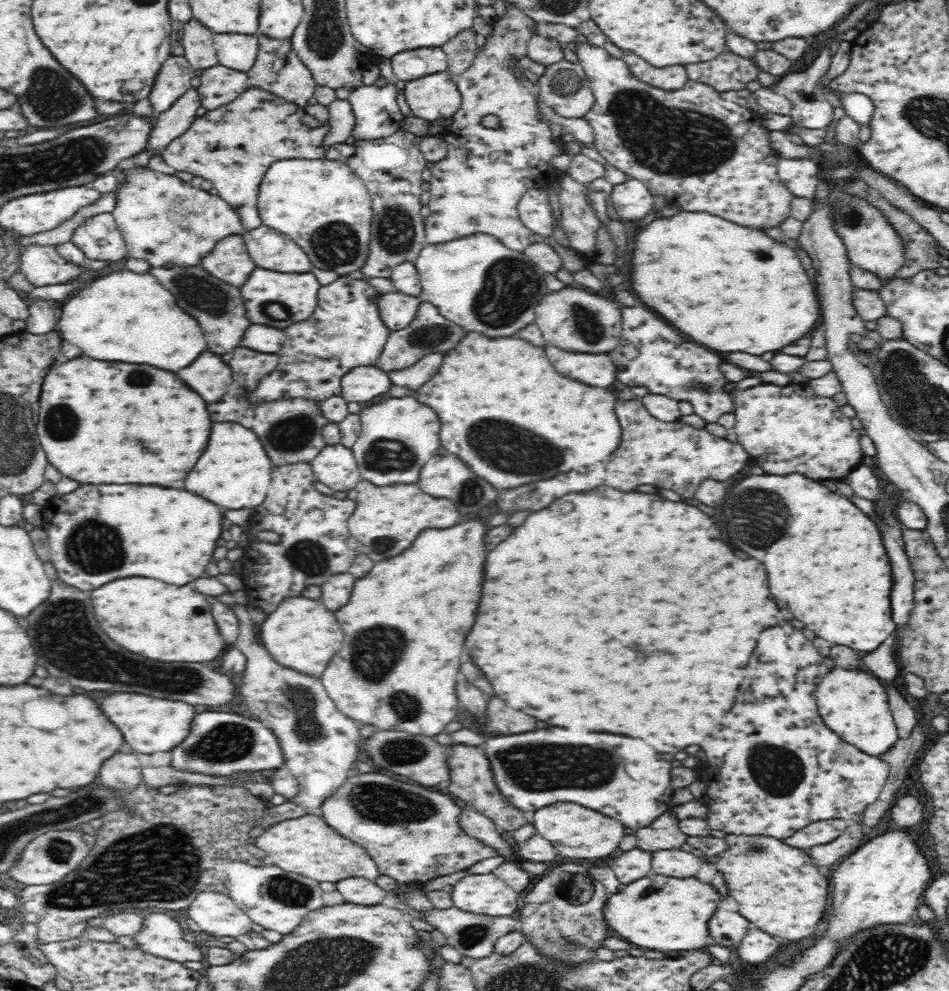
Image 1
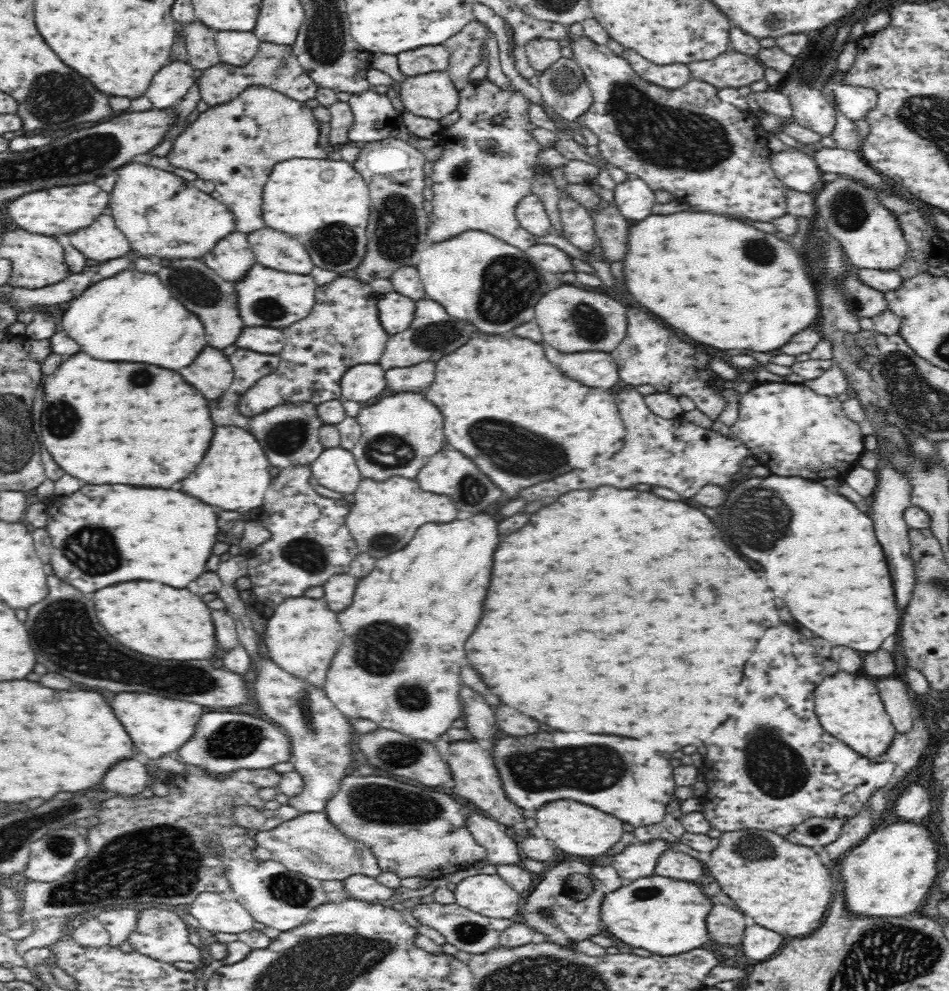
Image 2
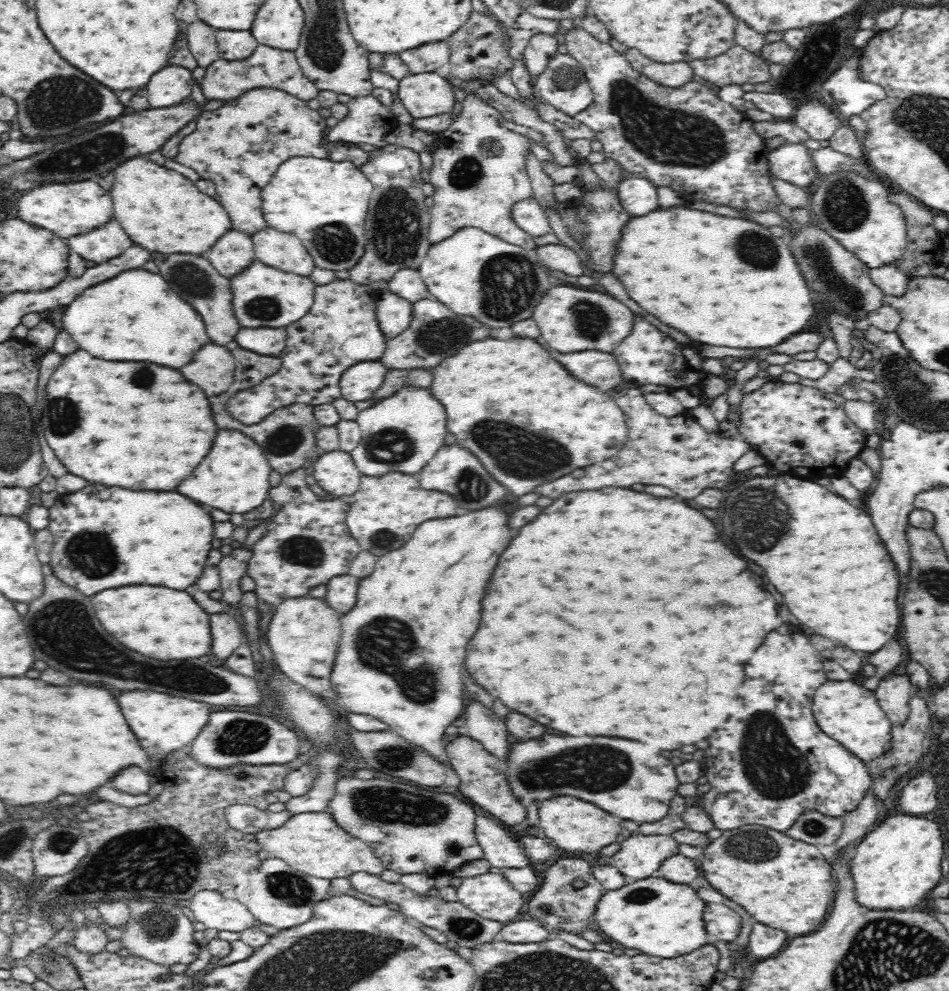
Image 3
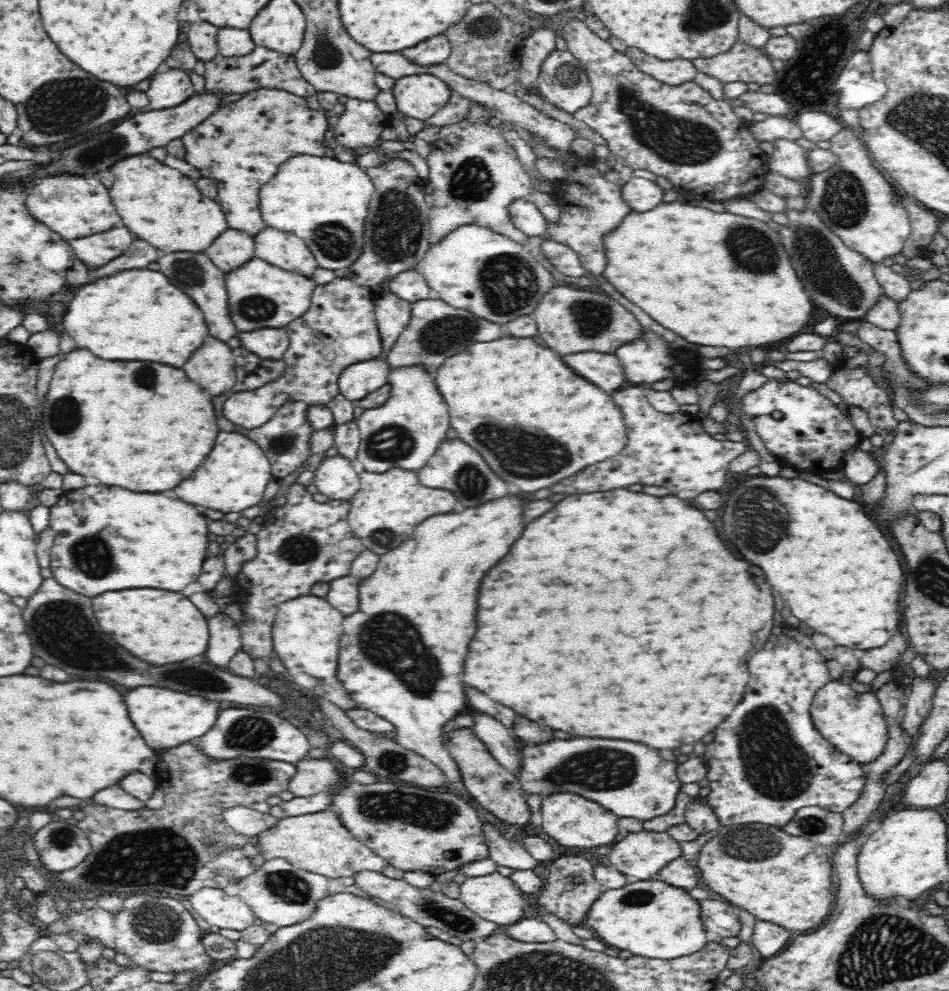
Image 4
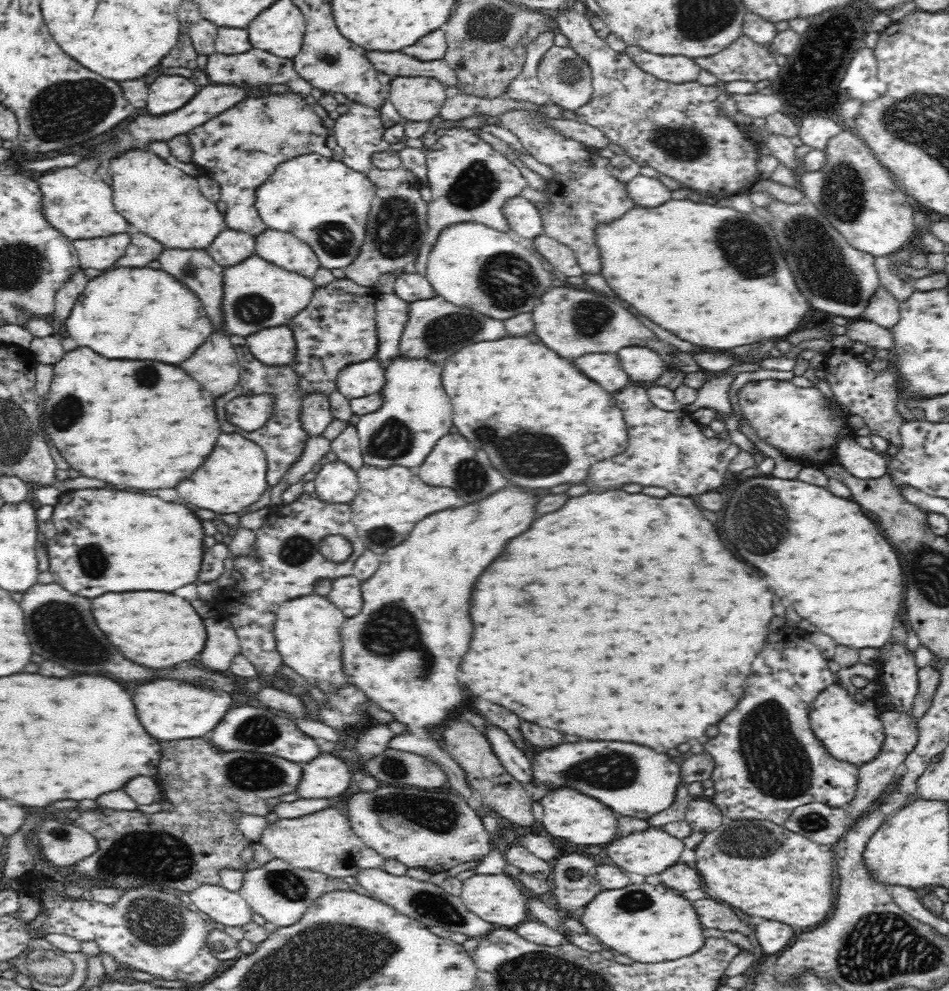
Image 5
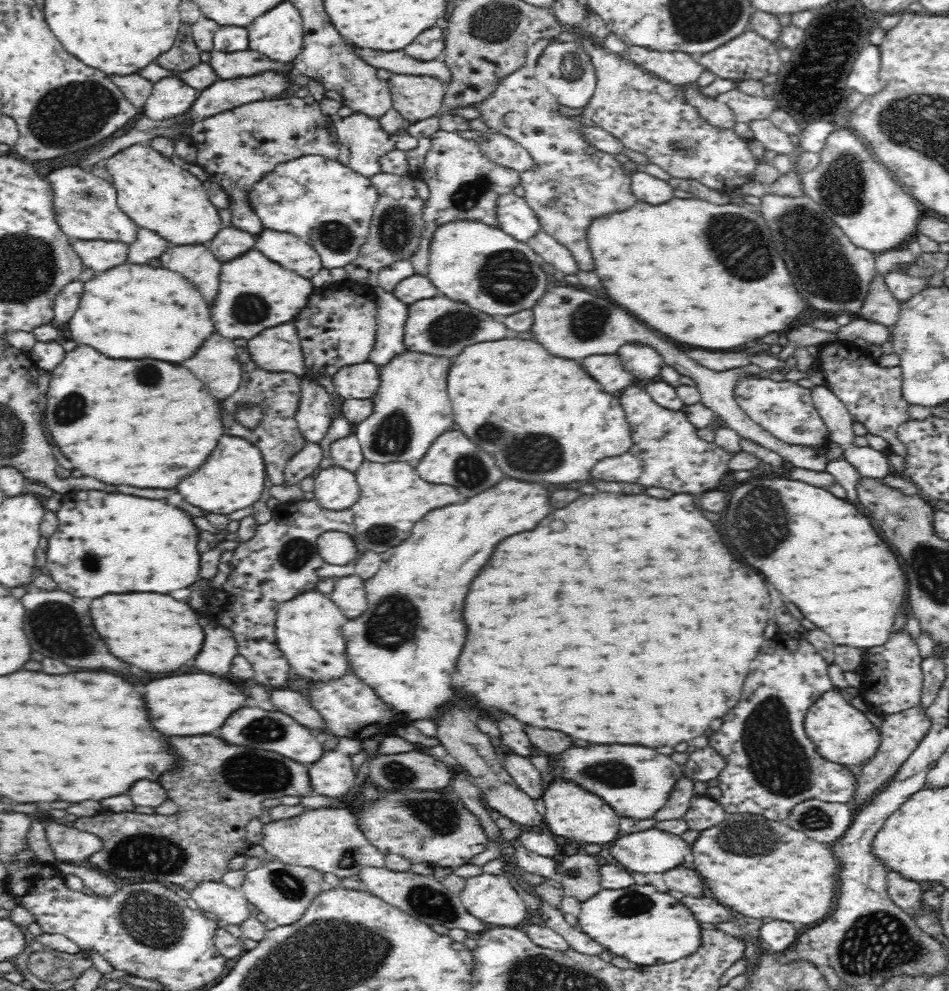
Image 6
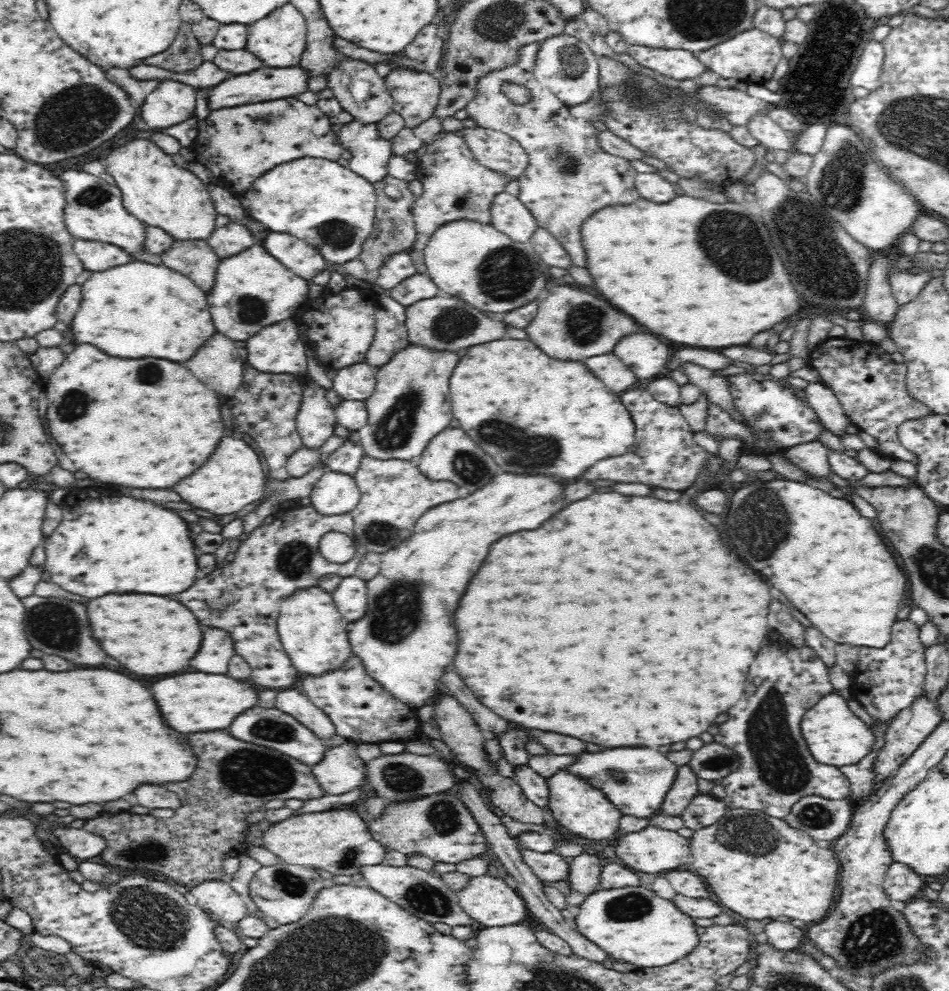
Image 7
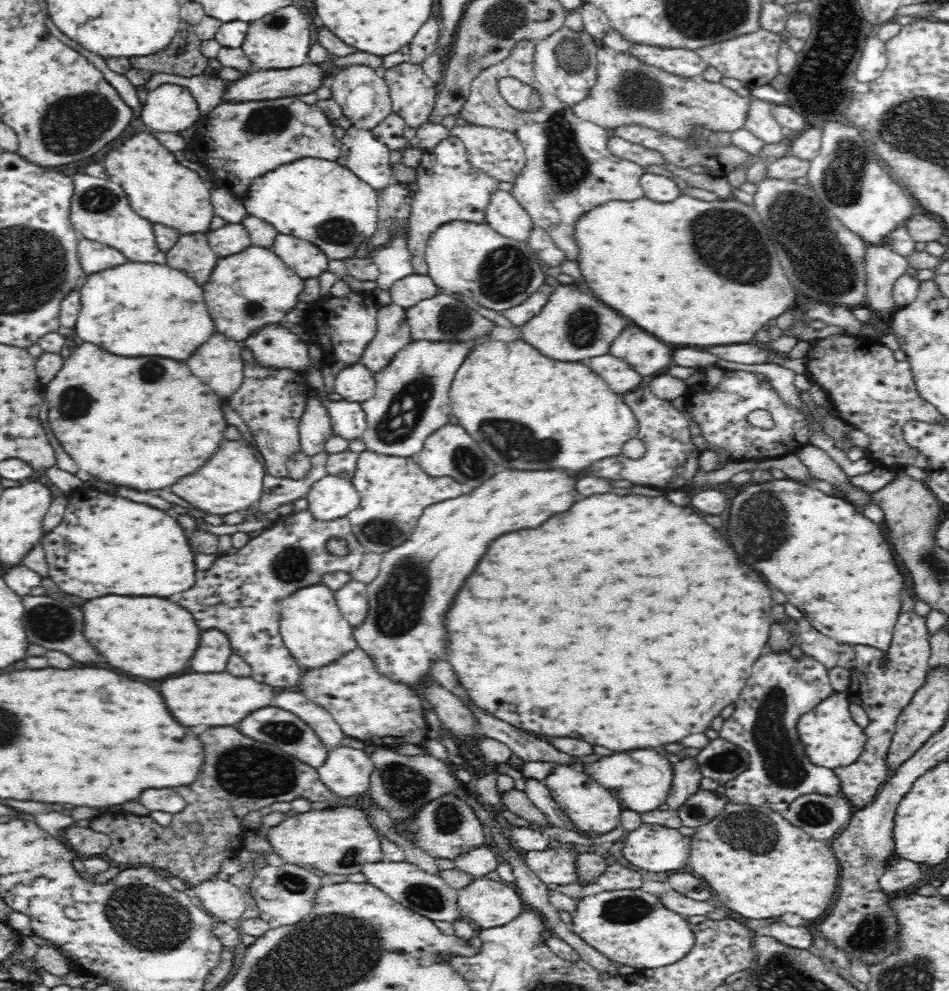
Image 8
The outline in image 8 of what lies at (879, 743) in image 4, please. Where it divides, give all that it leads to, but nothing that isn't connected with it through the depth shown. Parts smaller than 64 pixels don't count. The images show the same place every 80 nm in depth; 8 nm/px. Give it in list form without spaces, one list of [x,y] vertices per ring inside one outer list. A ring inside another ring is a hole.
[[[835,692],[798,720],[797,730],[800,740],[804,743],[806,755],[810,757],[812,763],[837,769],[841,766],[854,764],[862,756],[869,737],[866,735],[865,728],[854,722],[848,706],[846,693]]]

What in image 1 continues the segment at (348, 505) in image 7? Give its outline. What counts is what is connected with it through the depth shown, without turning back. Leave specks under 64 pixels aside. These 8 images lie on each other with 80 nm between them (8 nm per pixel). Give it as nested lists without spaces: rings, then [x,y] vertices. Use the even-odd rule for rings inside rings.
[[[341,442],[326,445],[310,462],[316,480],[333,491],[349,491],[362,480],[352,449]]]

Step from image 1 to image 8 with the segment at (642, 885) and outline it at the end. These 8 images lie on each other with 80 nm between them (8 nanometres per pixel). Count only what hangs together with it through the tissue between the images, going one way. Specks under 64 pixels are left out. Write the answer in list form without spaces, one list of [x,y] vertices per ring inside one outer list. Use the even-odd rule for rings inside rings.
[[[618,889],[584,897],[578,901],[577,910],[572,914],[571,927],[587,944],[602,952],[616,966],[626,965],[645,971],[675,964],[694,949],[697,941],[692,924],[686,917],[666,907],[660,896],[648,889]]]

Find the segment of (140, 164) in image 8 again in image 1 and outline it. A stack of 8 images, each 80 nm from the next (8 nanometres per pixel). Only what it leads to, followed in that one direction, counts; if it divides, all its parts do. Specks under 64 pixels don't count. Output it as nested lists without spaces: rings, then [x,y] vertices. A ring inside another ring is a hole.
[[[130,165],[124,173],[128,175],[128,182],[118,188],[112,214],[126,242],[127,257],[144,260],[154,268],[166,264],[172,264],[176,268],[190,268],[198,266],[202,258],[214,248],[214,244],[224,236],[244,234],[242,217],[237,209],[232,208],[219,194],[210,194],[207,190],[200,190],[175,174],[156,172],[148,167]]]

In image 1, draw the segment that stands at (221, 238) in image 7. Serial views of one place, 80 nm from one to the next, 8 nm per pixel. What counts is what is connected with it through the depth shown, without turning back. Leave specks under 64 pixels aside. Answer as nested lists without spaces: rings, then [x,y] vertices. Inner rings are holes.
[[[230,236],[220,240],[216,248],[200,264],[210,276],[220,278],[233,287],[242,286],[250,274],[256,270],[256,264],[250,260],[242,236]]]

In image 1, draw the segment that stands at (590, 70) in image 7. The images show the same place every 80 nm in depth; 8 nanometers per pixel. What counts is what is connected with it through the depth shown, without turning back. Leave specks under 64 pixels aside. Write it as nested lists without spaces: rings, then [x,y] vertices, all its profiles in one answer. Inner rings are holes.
[[[566,59],[548,65],[540,77],[540,95],[550,109],[565,118],[583,118],[593,108],[594,91],[582,65]]]

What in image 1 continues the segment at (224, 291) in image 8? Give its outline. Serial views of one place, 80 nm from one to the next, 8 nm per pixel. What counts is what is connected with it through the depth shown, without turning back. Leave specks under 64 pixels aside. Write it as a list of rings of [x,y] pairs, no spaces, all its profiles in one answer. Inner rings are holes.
[[[256,268],[250,280],[242,286],[242,296],[246,302],[248,316],[254,324],[266,324],[284,331],[292,324],[308,320],[314,314],[318,288],[320,284],[312,272],[284,274],[284,272],[266,272],[262,268]]]

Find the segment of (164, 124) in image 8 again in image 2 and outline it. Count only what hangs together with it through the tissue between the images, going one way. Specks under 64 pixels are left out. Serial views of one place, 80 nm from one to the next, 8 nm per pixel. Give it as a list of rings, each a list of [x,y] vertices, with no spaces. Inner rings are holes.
[[[183,59],[169,61],[154,76],[145,96],[156,111],[169,111],[195,85],[194,68]]]

